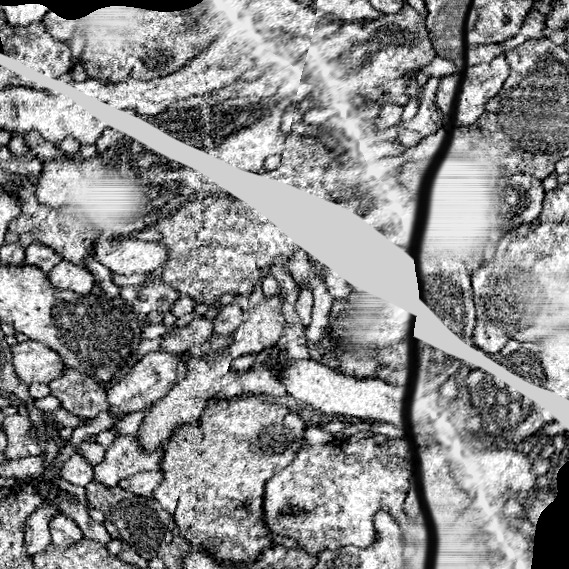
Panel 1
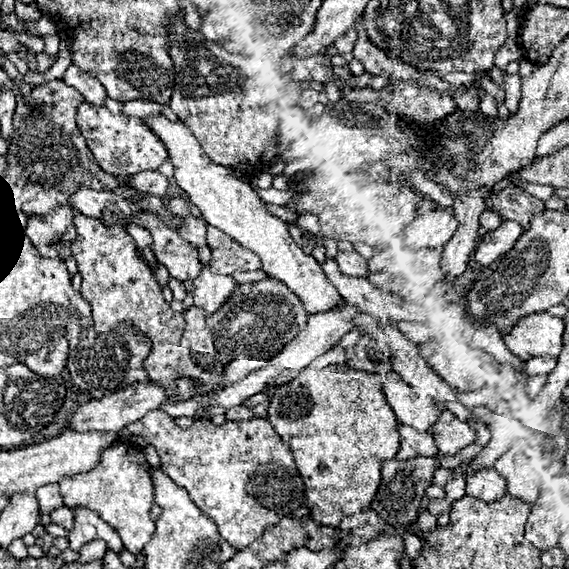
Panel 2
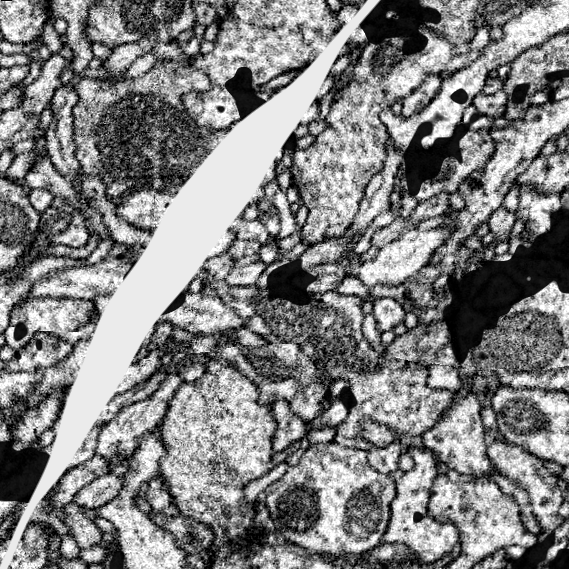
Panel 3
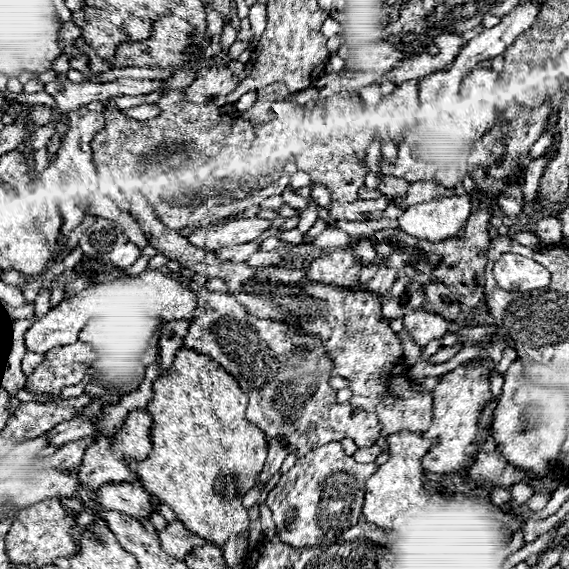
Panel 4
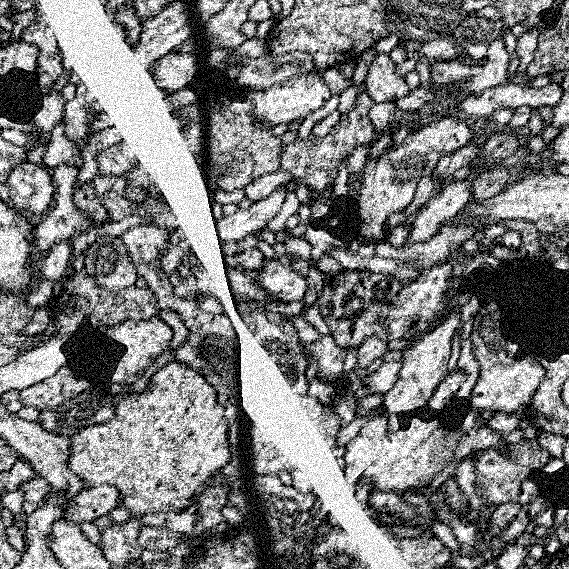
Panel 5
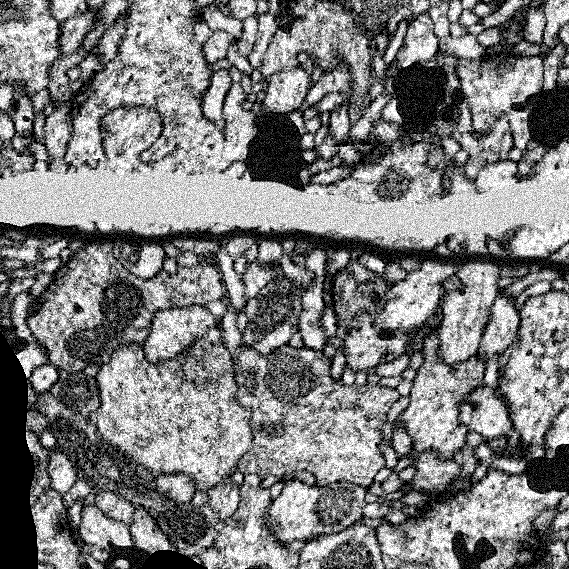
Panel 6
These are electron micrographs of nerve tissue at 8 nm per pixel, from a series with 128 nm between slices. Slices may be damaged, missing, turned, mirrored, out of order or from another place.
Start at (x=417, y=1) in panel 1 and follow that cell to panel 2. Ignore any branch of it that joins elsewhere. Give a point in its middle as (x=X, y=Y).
(x=192, y=19)

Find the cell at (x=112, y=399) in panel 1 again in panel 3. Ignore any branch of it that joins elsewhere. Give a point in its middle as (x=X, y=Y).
(x=120, y=436)

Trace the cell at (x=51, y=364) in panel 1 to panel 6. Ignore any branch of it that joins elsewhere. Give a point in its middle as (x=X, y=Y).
(x=172, y=331)

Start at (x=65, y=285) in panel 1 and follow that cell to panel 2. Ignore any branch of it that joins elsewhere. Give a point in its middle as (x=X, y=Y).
(x=498, y=241)

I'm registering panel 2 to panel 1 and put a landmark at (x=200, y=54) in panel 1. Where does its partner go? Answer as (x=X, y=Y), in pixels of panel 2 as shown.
(x=399, y=46)

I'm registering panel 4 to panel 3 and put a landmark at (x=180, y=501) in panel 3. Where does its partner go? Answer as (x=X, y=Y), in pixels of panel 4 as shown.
(x=200, y=526)

